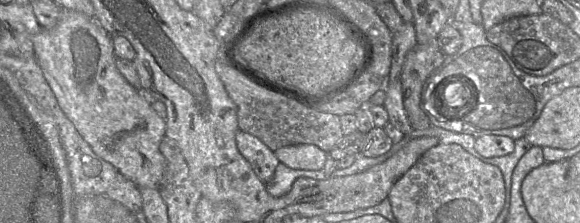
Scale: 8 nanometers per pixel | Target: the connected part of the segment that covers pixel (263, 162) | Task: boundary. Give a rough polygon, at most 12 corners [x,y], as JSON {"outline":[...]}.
{"outline":[[242,130],[239,152],[257,177],[270,183],[279,164],[274,152]]}

